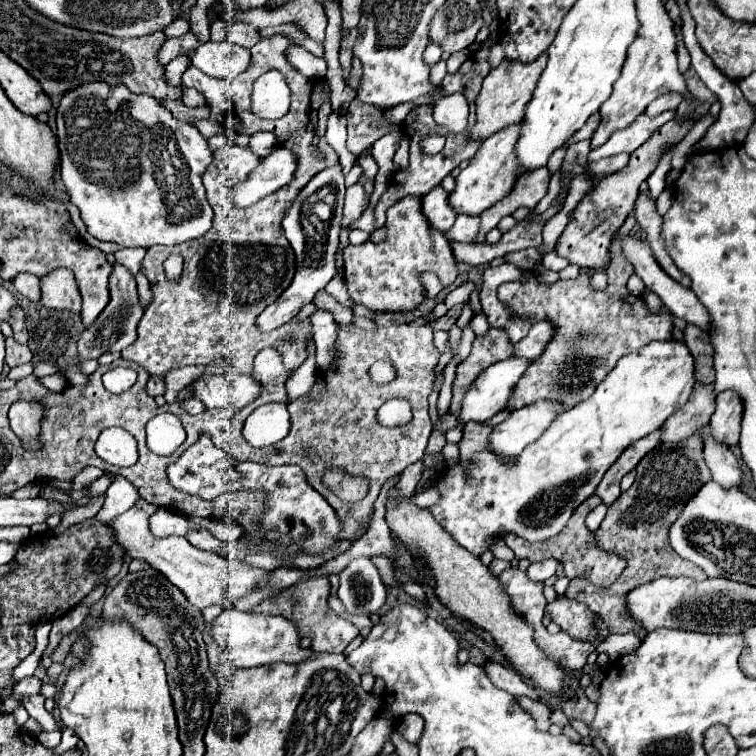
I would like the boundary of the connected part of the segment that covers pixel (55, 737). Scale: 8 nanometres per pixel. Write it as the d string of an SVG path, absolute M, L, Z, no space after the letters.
M57 730L57 732L41 732L41 734L37 736L37 740L39 740L43 746L47 746L47 748L55 748L55 746L59 744L59 740L61 740L61 730Z

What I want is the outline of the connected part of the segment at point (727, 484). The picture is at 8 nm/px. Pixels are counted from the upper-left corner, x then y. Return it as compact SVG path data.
M709 428L701 430L703 436L703 454L705 454L705 462L711 470L711 478L721 484L723 488L739 488L741 486L741 464L737 460L737 456L723 444L715 444L711 442L711 434Z

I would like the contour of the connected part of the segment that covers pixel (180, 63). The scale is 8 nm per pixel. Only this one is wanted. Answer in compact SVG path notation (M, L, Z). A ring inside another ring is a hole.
M181 55L165 66L164 79L172 86L182 85L182 75L191 63L191 55Z

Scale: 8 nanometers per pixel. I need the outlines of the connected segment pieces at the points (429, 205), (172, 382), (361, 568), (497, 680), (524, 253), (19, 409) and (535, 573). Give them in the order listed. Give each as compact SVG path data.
M435 186L427 196L423 196L423 214L429 218L431 226L447 232L457 218L457 212L449 204L449 192L441 186Z
M196 365L167 372L167 374L165 374L165 384L167 384L167 390L165 390L166 402L169 404L177 402L177 394L179 394L187 384L191 384L195 378L199 378L199 376L205 372L205 369L206 366Z
M355 558L339 574L339 598L347 612L371 616L385 602L385 584L369 558Z
M489 662L489 664L485 666L485 672L487 672L489 680L491 680L497 688L507 690L507 692L513 694L515 698L517 698L517 696L529 696L531 700L539 700L537 690L535 690L533 686L525 684L523 678L521 678L515 670L505 668L503 664L497 664L497 662Z
M521 250L521 252L507 254L507 256L505 256L505 262L517 264L517 266L521 266L523 270L535 270L537 264L539 264L539 258L541 258L541 254L539 254L537 250Z
M21 402L23 406L11 406L9 420L13 432L23 440L25 448L37 450L37 434L39 434L39 422L43 418L43 408L37 402Z
M547 558L547 560L543 560L543 562L531 562L531 566L527 568L527 576L531 578L531 580L547 580L547 578L551 578L553 574L555 574L555 570L557 570L557 560L555 558Z

